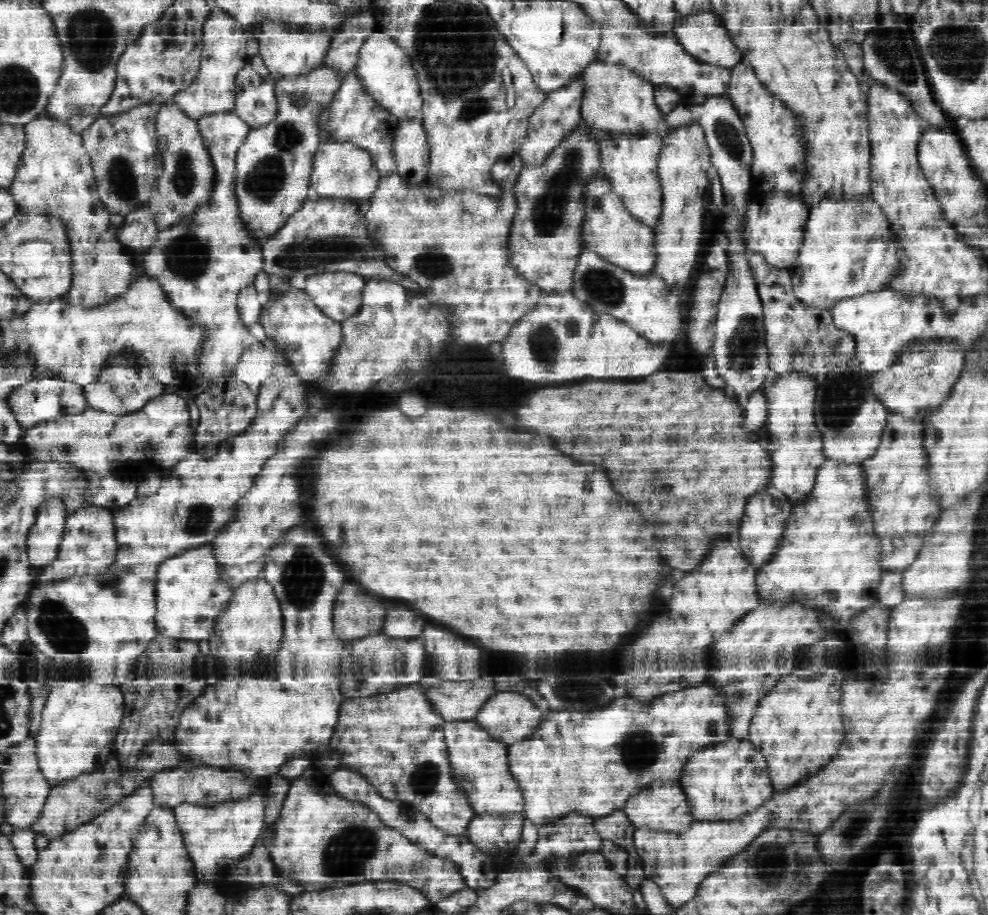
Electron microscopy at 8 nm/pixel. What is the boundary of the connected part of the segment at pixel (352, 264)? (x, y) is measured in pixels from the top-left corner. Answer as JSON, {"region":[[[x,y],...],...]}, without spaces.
{"region":[[[312,195],[302,201],[298,209],[282,222],[282,226],[268,236],[262,251],[266,262],[264,271],[278,275],[289,284],[305,288],[305,280],[324,272],[358,272],[365,278],[386,276],[392,280],[392,271],[382,264],[382,254],[368,244],[363,226],[362,209],[347,200]]]}

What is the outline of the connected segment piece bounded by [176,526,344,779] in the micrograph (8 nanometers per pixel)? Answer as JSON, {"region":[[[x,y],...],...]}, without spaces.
{"region":[[[294,527],[278,542],[282,544],[298,542],[298,552],[308,550],[310,556],[294,554],[292,558],[278,558],[278,550],[272,546],[266,554],[262,578],[266,579],[273,588],[274,594],[280,603],[282,613],[282,644],[274,652],[270,652],[268,664],[274,664],[274,674],[266,677],[266,670],[260,676],[236,674],[220,678],[216,684],[207,685],[198,698],[182,710],[180,726],[176,730],[178,750],[182,754],[194,754],[194,760],[206,760],[206,764],[218,764],[254,772],[261,779],[279,773],[278,770],[294,756],[310,756],[328,748],[330,736],[334,732],[334,724],[338,722],[338,708],[344,700],[341,693],[341,663],[340,658],[344,650],[344,642],[332,634],[334,598],[338,588],[342,588],[342,568],[328,556],[322,548],[322,542],[316,538],[312,530]]]}

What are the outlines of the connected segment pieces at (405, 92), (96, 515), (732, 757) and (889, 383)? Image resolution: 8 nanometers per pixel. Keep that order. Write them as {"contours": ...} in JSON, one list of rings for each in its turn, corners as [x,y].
{"contours":[[[[376,29],[363,41],[353,70],[358,77],[358,83],[362,85],[362,90],[370,97],[370,100],[374,101],[375,106],[382,108],[398,123],[414,120],[419,116],[423,100],[410,59],[406,58],[402,48],[381,30]]],[[[90,504],[73,506],[63,528],[60,548],[55,553],[56,560],[52,562],[52,566],[46,564],[38,572],[38,580],[46,584],[50,580],[68,580],[103,572],[114,560],[115,541],[109,509]]],[[[732,736],[688,754],[678,781],[688,813],[696,820],[730,820],[756,808],[773,792],[766,757],[748,738]]],[[[922,344],[908,349],[892,364],[888,370],[878,372],[872,380],[872,390],[878,400],[896,412],[902,412],[906,418],[916,418],[930,414],[952,394],[954,384],[958,382],[964,370],[964,351],[954,348],[955,344]]]]}

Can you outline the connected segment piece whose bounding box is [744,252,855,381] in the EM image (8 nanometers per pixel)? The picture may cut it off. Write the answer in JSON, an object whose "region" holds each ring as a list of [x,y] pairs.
{"region":[[[754,252],[744,254],[747,268],[754,279],[762,308],[765,332],[765,345],[768,348],[769,368],[778,375],[800,374],[807,379],[819,381],[836,367],[855,362],[854,339],[834,326],[831,311],[802,303],[793,293],[790,273],[766,265],[762,255]]]}

